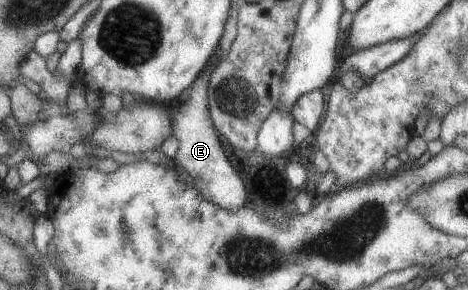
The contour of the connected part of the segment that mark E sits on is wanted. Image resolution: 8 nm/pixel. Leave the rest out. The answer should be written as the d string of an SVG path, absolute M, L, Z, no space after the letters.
M213 58L209 65L197 76L191 87L190 95L181 98L178 104L169 107L168 115L171 117L172 135L180 143L174 163L188 171L197 189L205 199L227 211L244 208L247 203L243 179L225 155L221 145L219 132L216 130L210 116L210 101L208 85L210 75L217 67L219 61Z

